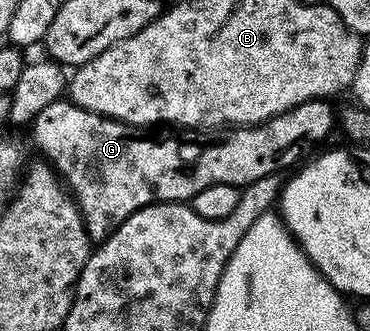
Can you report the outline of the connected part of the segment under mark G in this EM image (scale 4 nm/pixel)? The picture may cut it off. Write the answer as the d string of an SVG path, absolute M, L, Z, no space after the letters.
M60 99L49 103L45 111L38 113L29 122L29 130L31 129L36 147L44 153L40 154L50 162L64 186L75 198L79 214L83 216L87 236L92 242L102 243L110 233L117 231L117 227L121 227L121 223L125 223L125 219L129 219L129 215L141 211L146 205L187 203L210 185L252 185L257 179L265 179L265 175L281 173L298 166L308 156L306 153L318 141L325 140L331 129L333 133L336 128L337 113L333 105L331 109L331 104L327 99L306 101L268 121L262 121L259 125L216 127L208 131L186 127L127 125L124 121L85 111L69 99Z

